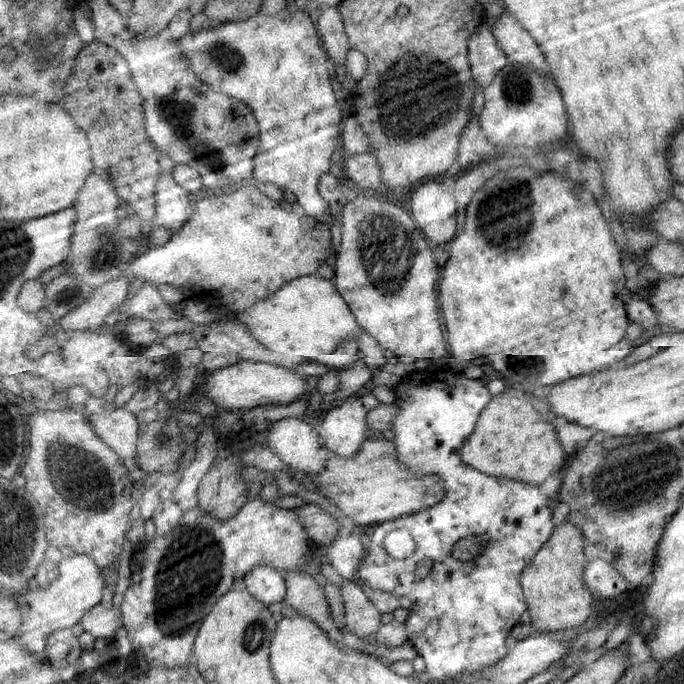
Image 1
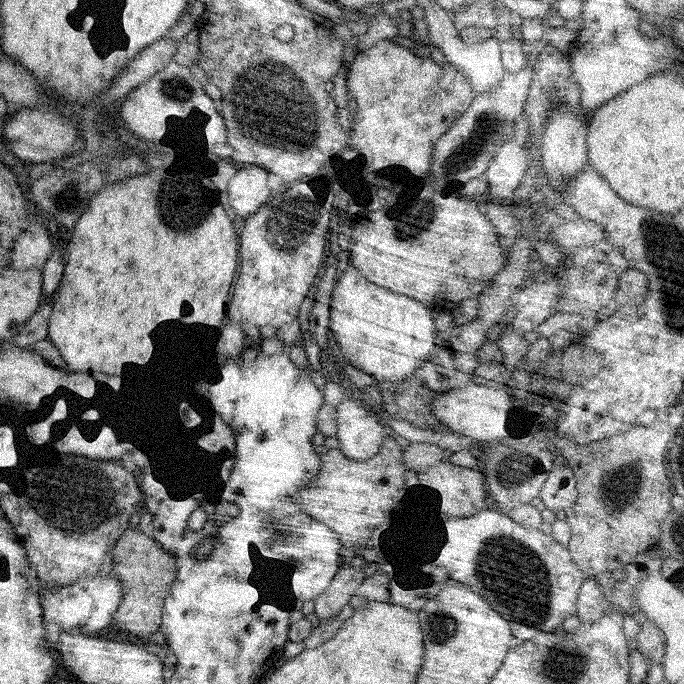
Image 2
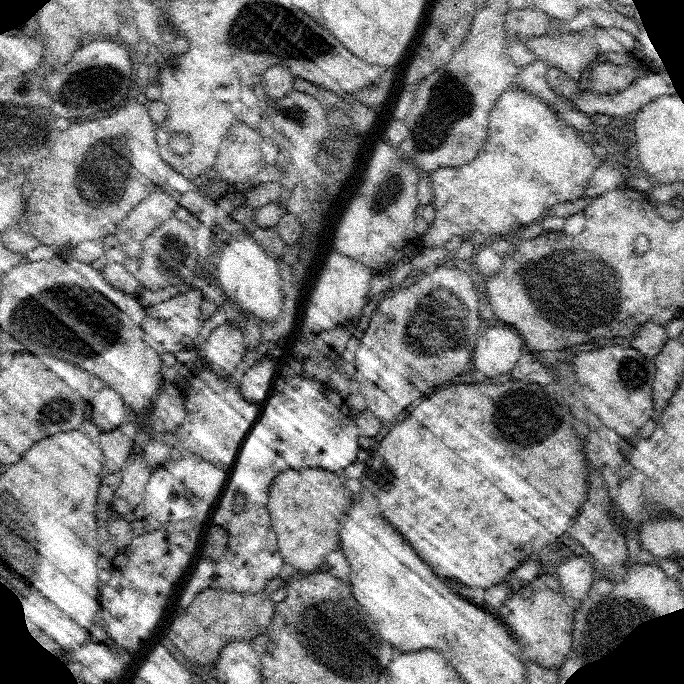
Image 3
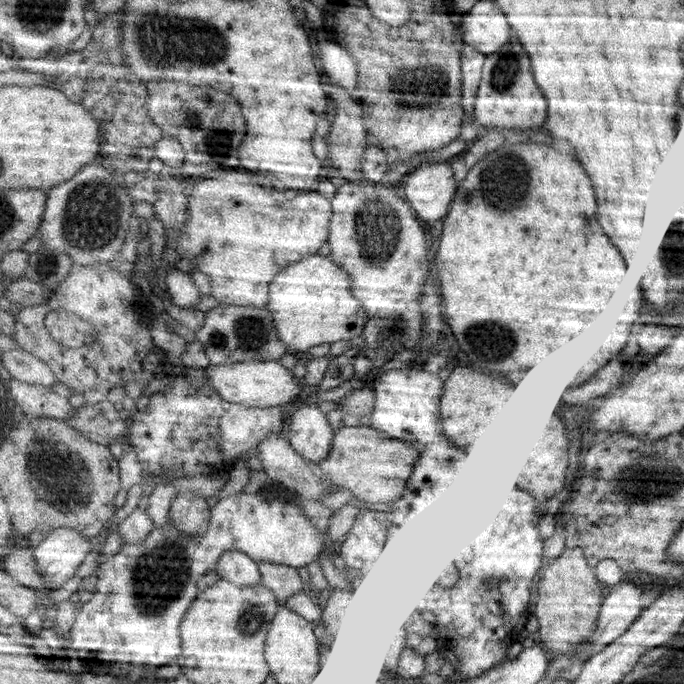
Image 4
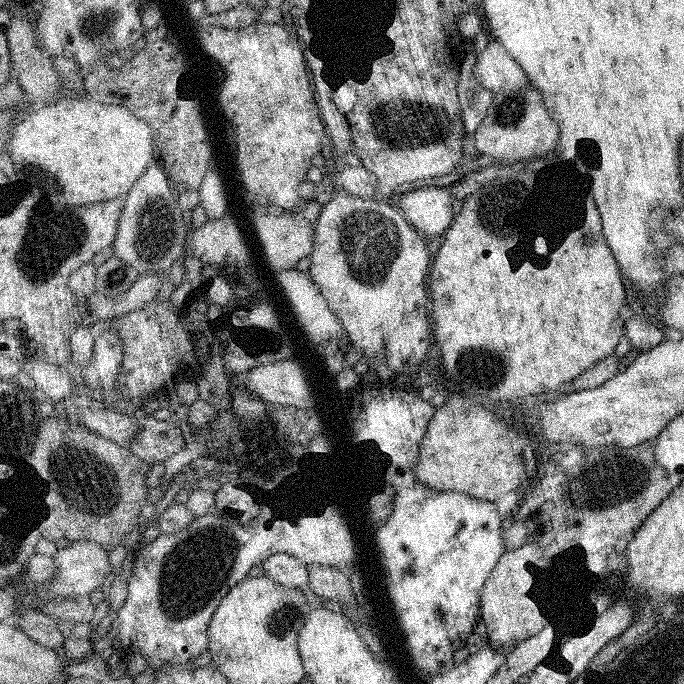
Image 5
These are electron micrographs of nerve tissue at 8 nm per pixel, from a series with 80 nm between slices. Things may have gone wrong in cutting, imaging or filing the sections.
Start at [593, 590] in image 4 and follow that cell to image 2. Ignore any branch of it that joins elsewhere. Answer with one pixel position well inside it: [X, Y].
[147, 574]

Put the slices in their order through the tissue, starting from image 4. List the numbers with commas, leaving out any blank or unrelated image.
4, 5, 1, 3, 2

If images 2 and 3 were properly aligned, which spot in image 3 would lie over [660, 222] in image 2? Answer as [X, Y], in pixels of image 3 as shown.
[318, 34]

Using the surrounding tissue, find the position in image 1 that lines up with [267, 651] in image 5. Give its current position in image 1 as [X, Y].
[246, 667]

